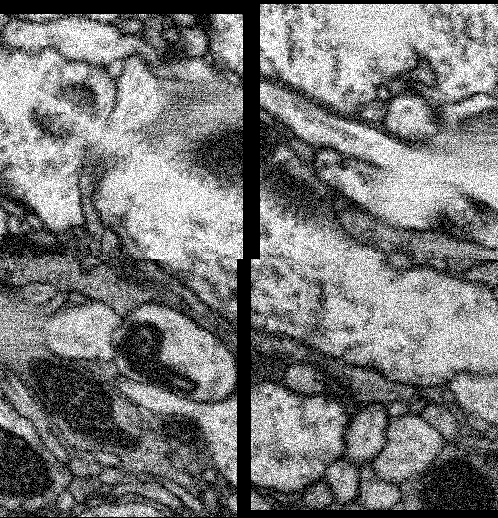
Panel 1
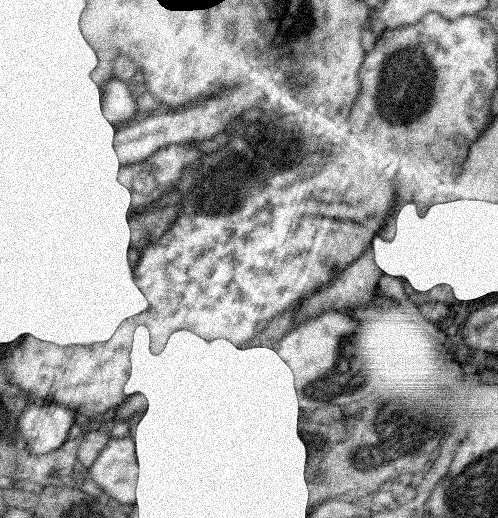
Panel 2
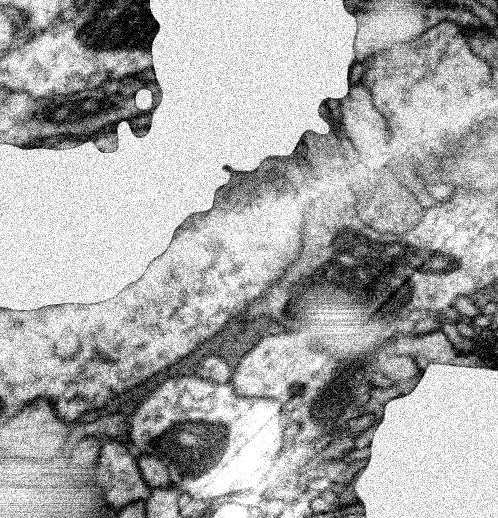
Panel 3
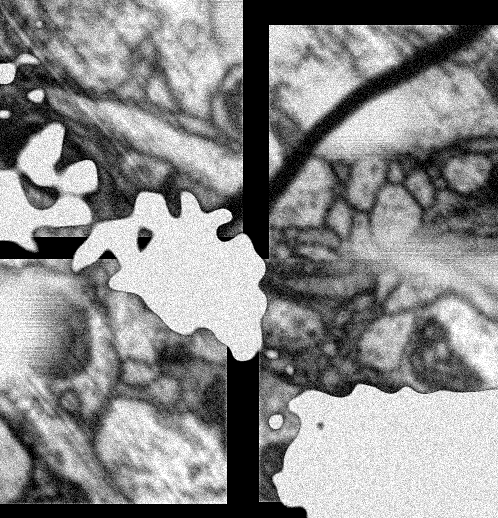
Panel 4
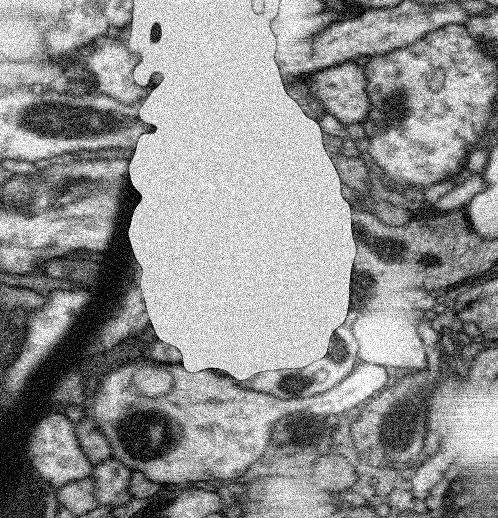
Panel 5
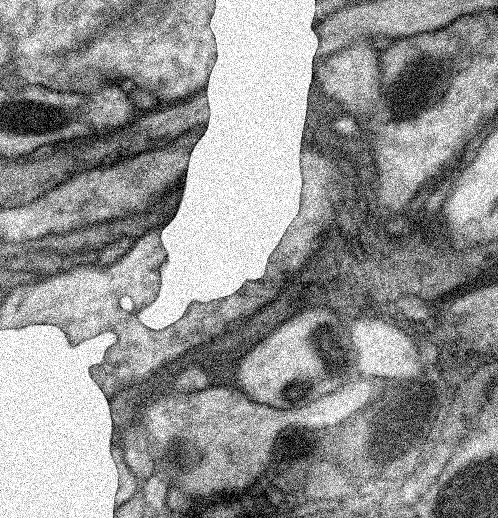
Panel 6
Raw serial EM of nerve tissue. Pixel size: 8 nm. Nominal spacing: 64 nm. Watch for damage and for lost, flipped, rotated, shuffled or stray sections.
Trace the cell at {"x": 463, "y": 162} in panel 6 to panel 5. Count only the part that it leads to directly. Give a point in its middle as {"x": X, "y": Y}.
{"x": 477, "y": 162}

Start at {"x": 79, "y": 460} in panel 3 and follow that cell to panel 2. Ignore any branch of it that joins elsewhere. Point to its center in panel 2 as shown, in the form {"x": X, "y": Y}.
{"x": 91, "y": 446}

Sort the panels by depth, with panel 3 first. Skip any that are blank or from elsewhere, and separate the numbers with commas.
3, 5, 6, 1, 2, 4

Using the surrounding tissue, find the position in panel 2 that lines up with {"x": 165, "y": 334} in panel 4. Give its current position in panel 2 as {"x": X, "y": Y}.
{"x": 303, "y": 76}

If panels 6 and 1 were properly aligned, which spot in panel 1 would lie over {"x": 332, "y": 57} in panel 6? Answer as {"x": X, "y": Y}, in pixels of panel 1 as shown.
{"x": 153, "y": 82}

